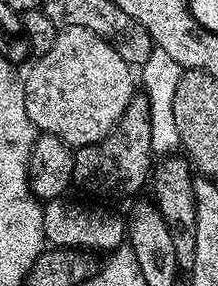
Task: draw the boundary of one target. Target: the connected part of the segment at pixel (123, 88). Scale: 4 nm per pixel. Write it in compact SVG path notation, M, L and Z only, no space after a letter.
M70 25L62 28L51 51L40 54L36 60L28 66L29 78L26 76L23 81L27 115L41 133L55 135L70 147L99 143L116 127L123 111L127 111L129 100L135 96L134 70L121 58L119 51L115 51L110 41L104 41L87 27Z

